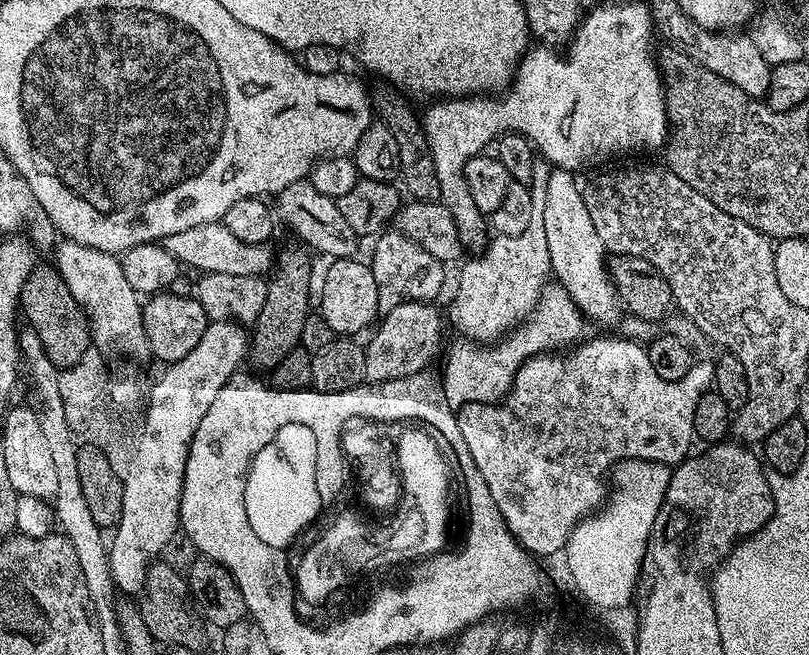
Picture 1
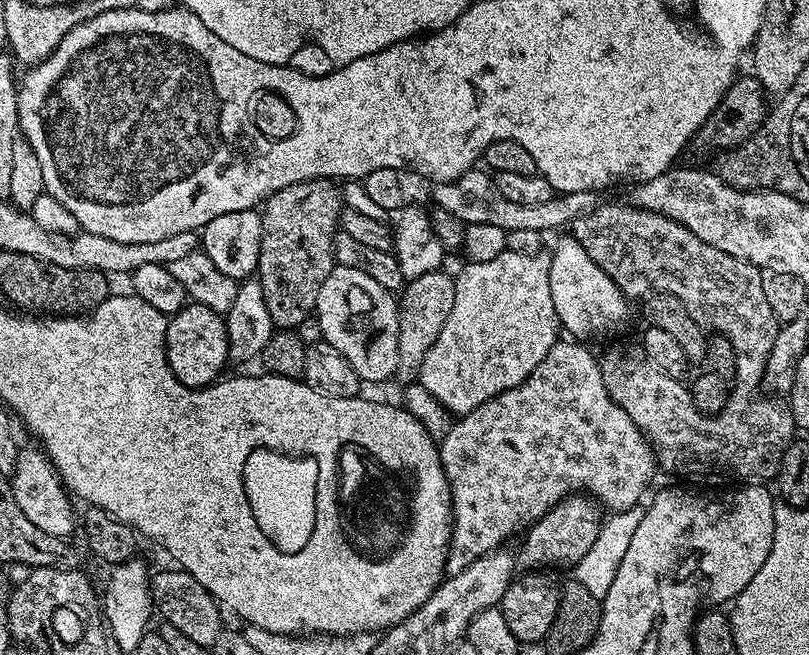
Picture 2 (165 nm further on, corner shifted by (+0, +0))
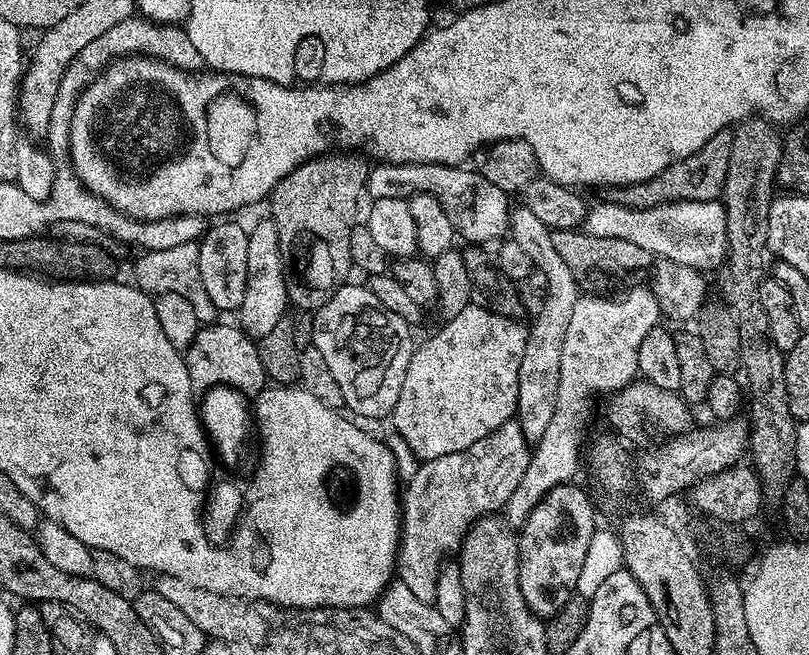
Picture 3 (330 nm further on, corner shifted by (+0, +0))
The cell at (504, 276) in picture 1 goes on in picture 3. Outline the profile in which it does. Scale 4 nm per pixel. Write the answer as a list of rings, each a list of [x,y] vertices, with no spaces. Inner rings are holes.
[[[470,302],[458,315],[445,319],[444,325],[421,348],[419,345],[413,351],[410,366],[406,366],[406,378],[402,382],[402,394],[398,394],[398,402],[390,413],[390,421],[392,420],[393,426],[396,427],[397,434],[404,439],[405,446],[417,456],[417,461],[423,462],[442,458],[444,454],[458,454],[458,450],[466,450],[466,446],[474,446],[474,442],[482,442],[482,438],[486,438],[486,434],[498,430],[498,426],[502,426],[507,420],[513,419],[517,415],[518,372],[528,338],[528,328],[524,324],[523,326],[520,325],[520,322],[519,319],[493,312],[483,303]]]

